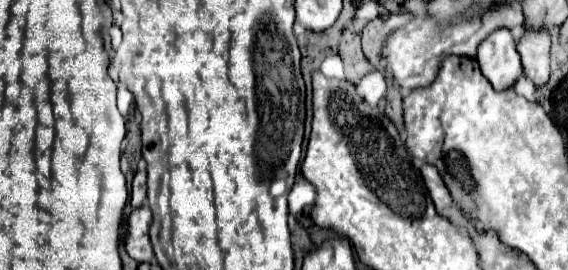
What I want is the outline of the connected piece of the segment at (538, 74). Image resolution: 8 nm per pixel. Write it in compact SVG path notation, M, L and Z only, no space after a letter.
M546 29L538 31L524 31L524 35L518 41L518 53L522 55L522 65L524 73L528 79L534 81L536 87L546 85L550 77L550 61L548 61L548 51L550 51L550 35Z

